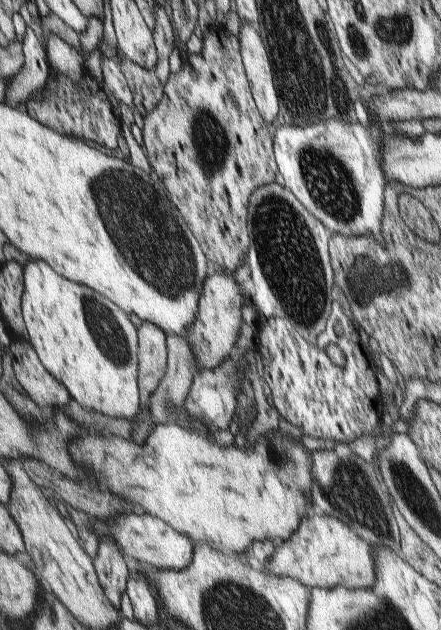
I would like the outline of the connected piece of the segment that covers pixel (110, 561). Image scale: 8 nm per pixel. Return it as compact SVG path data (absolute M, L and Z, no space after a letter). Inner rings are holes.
M108 536L100 541L95 564L108 602L120 612L121 597L126 593L129 571L120 548Z

